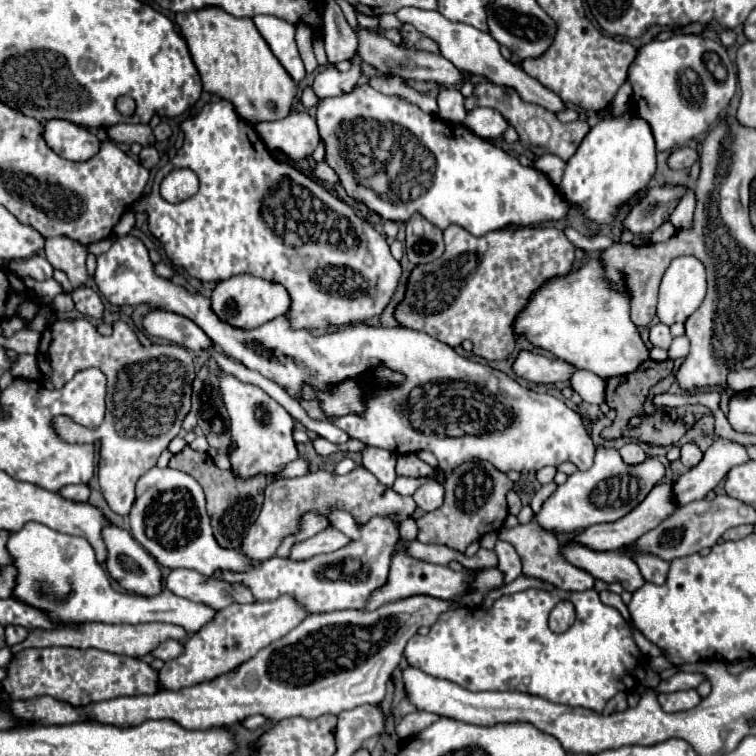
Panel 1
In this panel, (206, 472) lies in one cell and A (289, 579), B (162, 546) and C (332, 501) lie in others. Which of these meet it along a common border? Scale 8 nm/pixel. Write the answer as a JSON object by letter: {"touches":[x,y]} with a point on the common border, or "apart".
{"A":"apart","B":{"touches":[189,475]},"C":{"touches":[259,510]}}

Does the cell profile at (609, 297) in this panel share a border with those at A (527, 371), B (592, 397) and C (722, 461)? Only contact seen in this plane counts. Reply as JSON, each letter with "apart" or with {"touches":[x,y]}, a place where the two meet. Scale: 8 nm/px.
{"A":{"touches":[567,362]},"B":{"touches":[592,373]},"C":"apart"}

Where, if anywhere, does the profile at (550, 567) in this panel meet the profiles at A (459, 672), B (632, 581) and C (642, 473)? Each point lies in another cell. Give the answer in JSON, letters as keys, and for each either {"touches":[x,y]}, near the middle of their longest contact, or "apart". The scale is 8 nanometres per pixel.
{"A":{"touches":[572,590]},"B":{"touches":[574,565]},"C":{"touches":[544,528]}}

